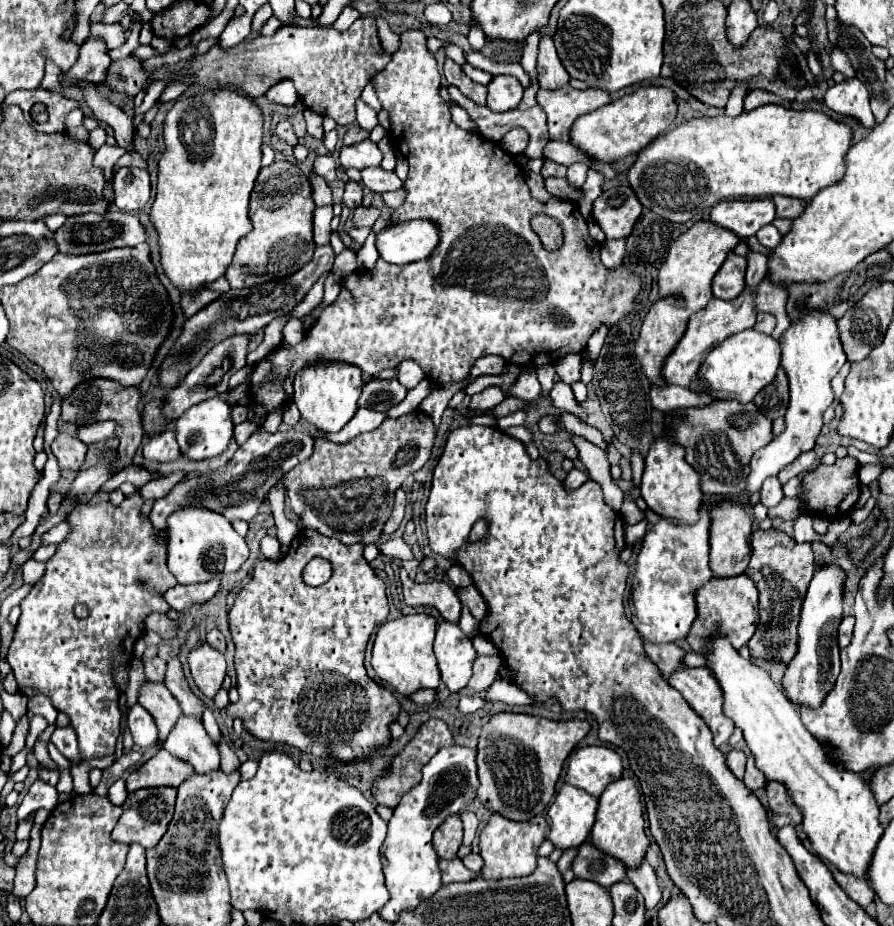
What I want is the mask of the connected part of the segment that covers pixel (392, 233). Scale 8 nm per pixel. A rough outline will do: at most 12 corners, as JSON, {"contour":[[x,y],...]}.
{"contour":[[429,220],[391,224],[377,232],[389,264],[417,262],[439,244]]}

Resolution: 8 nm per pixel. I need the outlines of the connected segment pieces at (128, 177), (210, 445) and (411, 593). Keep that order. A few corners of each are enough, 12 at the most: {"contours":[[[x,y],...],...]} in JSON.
{"contours":[[[121,168],[113,182],[115,206],[141,210],[151,196],[149,172]],[[219,396],[175,422],[191,460],[215,458],[233,438],[231,406]],[[399,570],[405,604],[433,606],[457,624],[461,602],[447,582],[417,584]]]}

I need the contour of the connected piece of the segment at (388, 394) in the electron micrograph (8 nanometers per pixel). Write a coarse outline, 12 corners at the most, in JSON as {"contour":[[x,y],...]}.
{"contour":[[395,378],[363,386],[359,406],[387,412],[407,396]]}

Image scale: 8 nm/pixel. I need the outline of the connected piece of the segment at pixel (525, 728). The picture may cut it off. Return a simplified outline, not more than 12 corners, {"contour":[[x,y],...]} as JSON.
{"contour":[[491,716],[477,798],[523,822],[555,794],[587,720]]}

